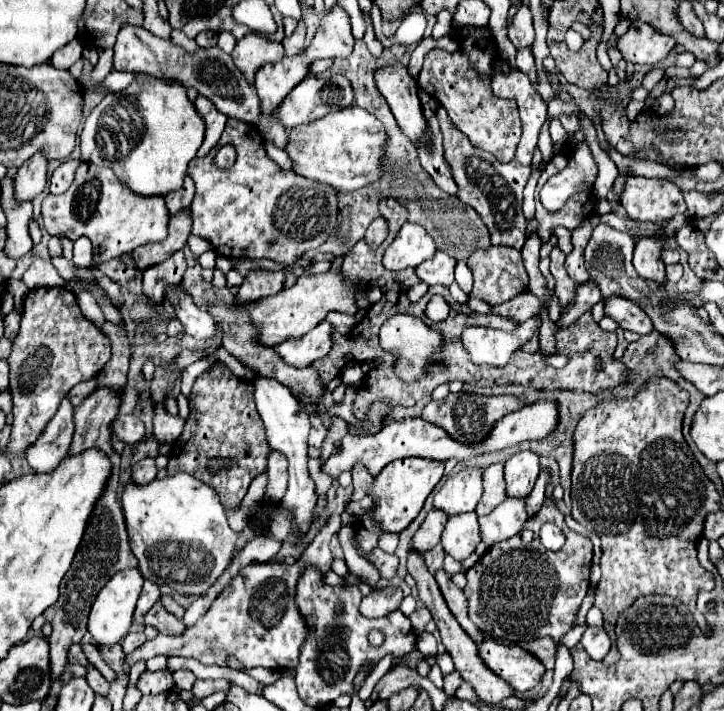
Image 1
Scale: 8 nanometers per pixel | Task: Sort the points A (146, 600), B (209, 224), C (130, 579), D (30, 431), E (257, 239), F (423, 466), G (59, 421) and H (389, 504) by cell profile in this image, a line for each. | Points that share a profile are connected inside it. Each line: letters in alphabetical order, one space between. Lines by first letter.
A
B E
C
D
F H
G

